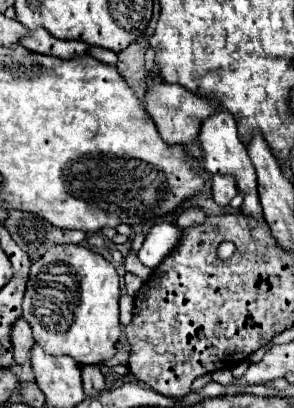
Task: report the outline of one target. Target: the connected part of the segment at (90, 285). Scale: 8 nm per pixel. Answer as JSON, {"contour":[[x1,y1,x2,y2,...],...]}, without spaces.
{"contour":[[64,244,54,252,56,256,42,256,32,264,24,294,24,318,34,330,34,340,48,354,68,354,80,366,108,362,120,338,120,276,112,262,84,246]]}

